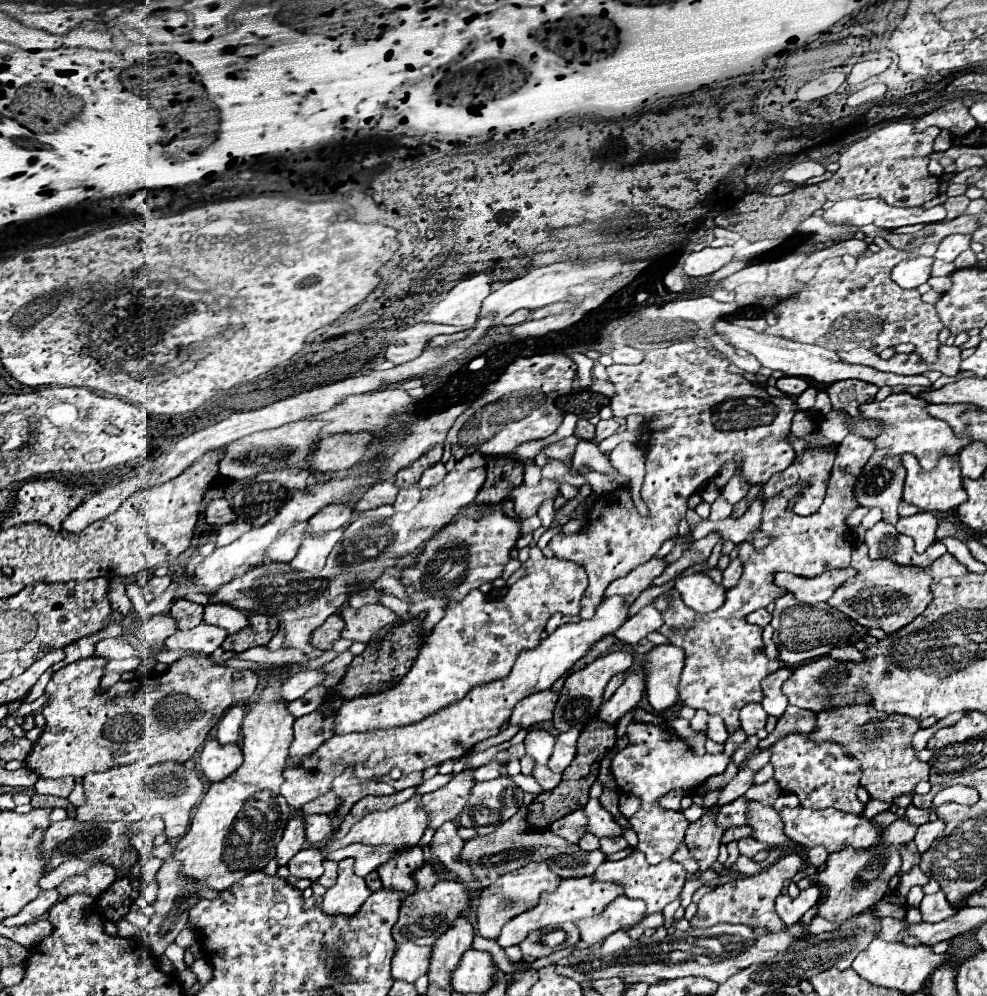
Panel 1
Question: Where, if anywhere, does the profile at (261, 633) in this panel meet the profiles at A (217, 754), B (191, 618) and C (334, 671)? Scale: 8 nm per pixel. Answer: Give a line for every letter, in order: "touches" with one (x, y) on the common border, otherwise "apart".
A: apart
B: apart
C: apart

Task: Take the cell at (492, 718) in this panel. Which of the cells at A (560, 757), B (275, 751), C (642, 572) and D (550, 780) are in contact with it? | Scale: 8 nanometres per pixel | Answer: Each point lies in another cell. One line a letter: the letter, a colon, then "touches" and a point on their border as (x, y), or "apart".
A: apart
B: touches (281, 785)
C: touches (620, 597)
D: apart

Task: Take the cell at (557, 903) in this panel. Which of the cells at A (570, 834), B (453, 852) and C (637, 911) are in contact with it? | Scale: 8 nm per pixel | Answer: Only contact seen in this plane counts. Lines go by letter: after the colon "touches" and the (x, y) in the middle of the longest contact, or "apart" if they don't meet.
A: apart
B: apart
C: touches (600, 912)

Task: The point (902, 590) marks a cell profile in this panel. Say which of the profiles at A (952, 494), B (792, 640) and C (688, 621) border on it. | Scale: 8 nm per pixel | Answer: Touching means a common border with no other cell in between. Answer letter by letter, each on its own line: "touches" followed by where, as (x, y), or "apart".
A: apart
B: touches (838, 610)
C: touches (851, 553)

